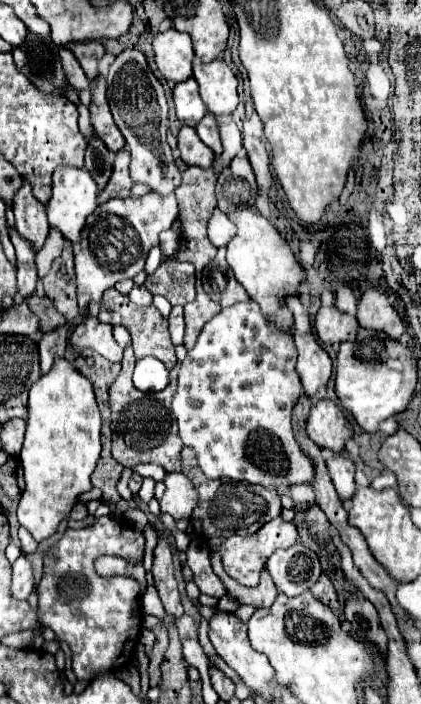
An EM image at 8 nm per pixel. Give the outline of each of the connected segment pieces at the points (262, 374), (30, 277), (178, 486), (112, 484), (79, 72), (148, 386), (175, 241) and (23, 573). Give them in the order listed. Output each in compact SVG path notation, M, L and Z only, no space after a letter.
M239 302L223 308L203 326L193 350L189 350L187 358L181 362L173 414L179 424L179 436L185 446L195 450L199 470L205 478L261 484L277 492L293 484L313 484L315 460L301 450L291 430L291 408L303 392L295 362L297 350L293 336L269 322L255 302Z
M9 226L9 238L17 252L17 290L19 296L27 298L35 292L37 284L37 268L35 268L35 248L29 240L25 240L15 226Z
M173 472L165 476L165 494L159 500L161 512L171 514L175 520L177 518L189 518L191 510L197 504L197 492L195 486L191 484L189 478L185 478L181 472Z
M109 458L109 464L101 466L93 472L91 476L91 482L93 482L93 488L99 488L103 492L103 500L109 504L109 506L117 506L117 502L121 500L119 492L117 492L117 482L121 478L121 466L117 462L111 462Z
M63 46L63 48L59 48L59 56L61 56L61 62L63 62L63 70L67 74L67 80L73 84L73 88L77 88L77 90L89 88L91 82L87 80L87 76L83 72L83 68L79 66L75 54L67 46Z
M141 358L137 360L133 372L133 384L141 392L159 392L169 384L169 370L157 358Z
M172 229L162 232L159 240L159 246L164 257L172 256L180 245L180 237Z
M19 556L13 564L13 596L15 598L29 598L31 590L35 586L35 580L33 580L33 568L31 568L31 562L27 560L27 556Z

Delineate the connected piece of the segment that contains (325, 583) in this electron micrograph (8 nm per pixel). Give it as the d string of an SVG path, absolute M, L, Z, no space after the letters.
M323 572L321 578L317 580L317 584L311 586L311 592L317 600L321 600L323 604L327 604L331 610L335 610L339 606L339 600L337 600L337 592L335 592L335 586L333 582L329 580L329 576Z

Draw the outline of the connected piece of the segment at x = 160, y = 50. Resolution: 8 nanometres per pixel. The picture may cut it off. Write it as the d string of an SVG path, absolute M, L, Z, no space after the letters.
M175 28L159 32L153 38L153 52L157 68L165 80L177 84L191 78L191 64L195 54L189 34L179 32Z

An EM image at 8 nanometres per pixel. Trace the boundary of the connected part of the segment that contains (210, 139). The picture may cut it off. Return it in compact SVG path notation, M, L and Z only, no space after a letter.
M205 114L201 118L201 122L195 126L195 132L199 134L199 138L219 156L221 150L221 140L219 140L219 130L217 130L217 120L213 114Z

